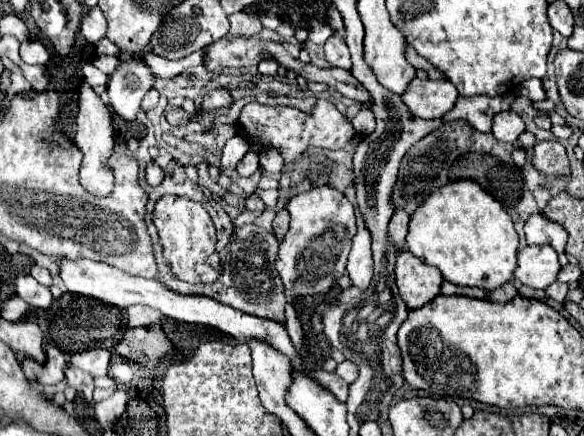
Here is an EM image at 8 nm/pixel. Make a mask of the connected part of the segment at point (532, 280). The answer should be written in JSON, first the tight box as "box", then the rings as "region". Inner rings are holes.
{"box":[514,245,558,289],"region":[[[528,245],[526,249],[518,251],[518,265],[514,277],[520,279],[524,285],[546,289],[556,281],[558,271],[558,253],[550,249],[550,245]]]}

